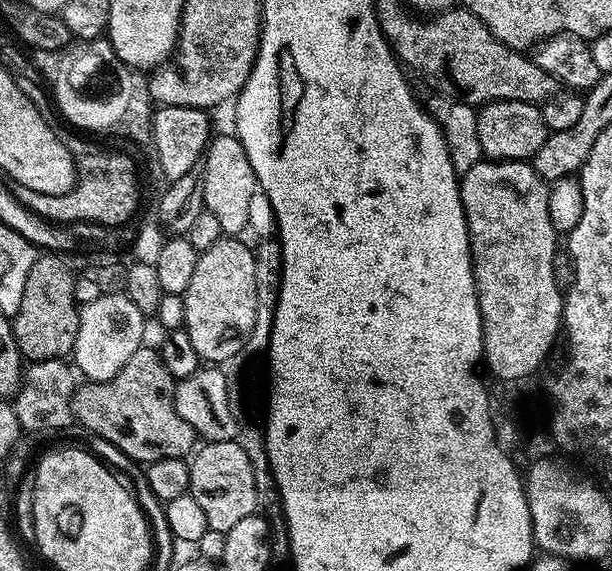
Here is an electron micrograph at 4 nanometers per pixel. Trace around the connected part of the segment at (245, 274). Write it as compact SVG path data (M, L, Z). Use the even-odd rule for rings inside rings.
M224 237L209 249L199 252L189 289L185 289L183 294L183 327L189 333L189 341L193 341L193 349L197 349L200 360L211 365L221 365L246 348L253 329L253 317L257 317L255 252L243 241L239 237Z

